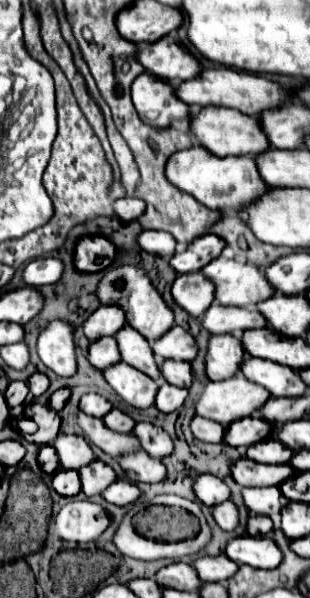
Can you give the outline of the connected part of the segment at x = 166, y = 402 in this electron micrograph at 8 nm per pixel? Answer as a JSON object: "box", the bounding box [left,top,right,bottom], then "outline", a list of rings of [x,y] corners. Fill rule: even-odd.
{"box":[155,384,187,412],"outline":[[[163,384],[155,396],[155,406],[161,410],[161,412],[173,412],[177,410],[187,398],[187,390],[185,388],[177,388],[177,386],[171,386],[171,384]]]}

